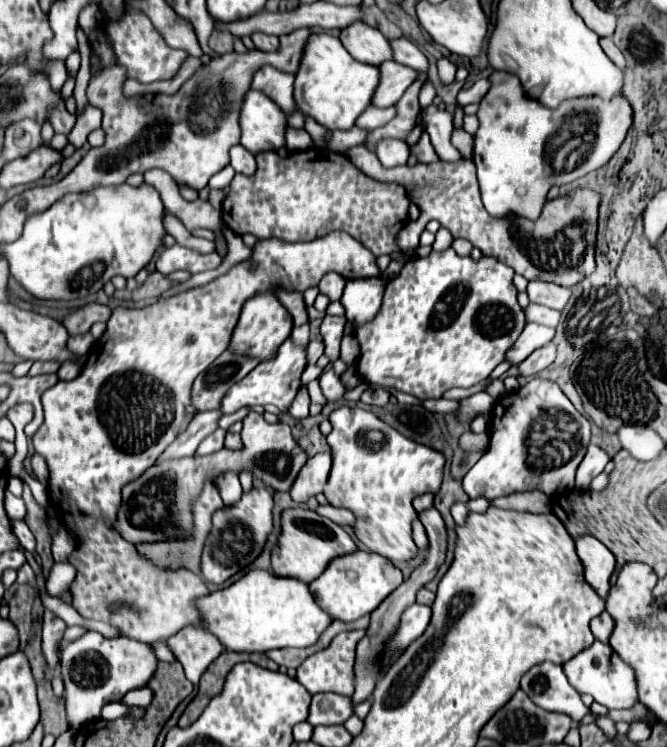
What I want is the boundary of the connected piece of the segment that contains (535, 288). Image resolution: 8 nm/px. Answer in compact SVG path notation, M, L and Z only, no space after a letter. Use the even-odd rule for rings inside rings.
M529 281L527 295L531 303L541 303L541 305L561 311L567 307L571 291L567 287L559 287L559 285L545 283L545 281Z

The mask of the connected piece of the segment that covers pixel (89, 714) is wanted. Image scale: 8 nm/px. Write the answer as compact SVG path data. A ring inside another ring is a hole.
M85 633L61 651L61 673L65 681L65 703L69 727L75 731L83 723L99 719L103 705L119 701L129 689L145 687L155 673L157 659L149 645L129 643L129 639L105 639L99 633Z

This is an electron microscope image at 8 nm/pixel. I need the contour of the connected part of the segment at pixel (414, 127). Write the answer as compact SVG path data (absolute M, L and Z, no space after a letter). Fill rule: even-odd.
M421 79L415 81L415 85L411 85L407 89L407 93L401 97L401 101L395 105L397 107L397 115L391 123L387 123L385 127L379 127L375 131L369 133L367 137L367 143L365 147L369 151L373 151L375 143L379 139L385 139L385 137L393 137L393 139L401 139L405 141L409 147L415 145L423 133L423 123L421 123L421 107L419 107L419 101L417 101L417 95L419 95L419 89L421 89Z

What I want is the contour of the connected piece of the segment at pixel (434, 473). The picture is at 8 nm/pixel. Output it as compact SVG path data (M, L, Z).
M339 407L329 415L333 425L327 443L333 453L333 469L325 487L325 497L335 507L357 513L355 533L373 553L391 561L409 561L417 555L411 537L411 521L417 511L411 501L427 491L439 491L445 457L425 445L409 441L377 415L365 409Z

